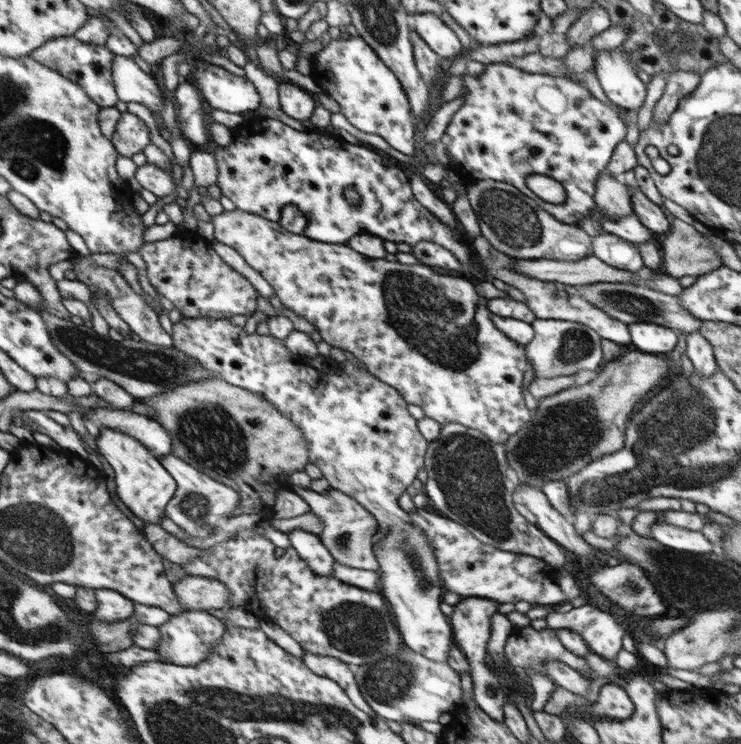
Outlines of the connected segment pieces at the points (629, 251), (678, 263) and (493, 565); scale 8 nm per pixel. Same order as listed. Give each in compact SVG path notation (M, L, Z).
M610 233L593 237L592 256L620 270L636 272L644 267L638 246Z
M673 215L671 230L661 238L662 268L660 272L674 277L702 276L722 267L716 249L706 244L705 236Z
M418 509L414 513L409 513L410 520L416 528L422 528L422 532L426 534L426 540L433 548L436 560L438 561L439 573L443 580L443 590L447 592L455 592L464 597L477 597L482 599L494 600L498 604L517 603L525 601L538 605L561 605L567 601L566 596L562 594L560 586L556 584L554 576L556 570L542 559L535 556L520 554L515 552L502 552L502 549L483 544L477 540L469 530L464 528L462 524L445 518L437 511Z

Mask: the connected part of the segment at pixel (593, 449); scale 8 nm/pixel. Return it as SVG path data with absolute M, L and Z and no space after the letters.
M627 347L618 359L600 366L598 378L542 398L529 422L504 444L508 465L514 471L518 486L528 484L542 489L544 483L574 477L597 458L620 450L631 414L667 372L668 364L662 358Z

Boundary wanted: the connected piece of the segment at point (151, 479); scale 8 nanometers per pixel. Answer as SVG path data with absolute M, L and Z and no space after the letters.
M102 426L96 441L100 454L106 458L116 474L116 492L120 500L144 523L160 524L160 517L166 516L166 505L176 491L173 476L137 437L129 433Z

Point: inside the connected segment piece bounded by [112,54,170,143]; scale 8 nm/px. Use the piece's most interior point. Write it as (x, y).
(133, 84)

